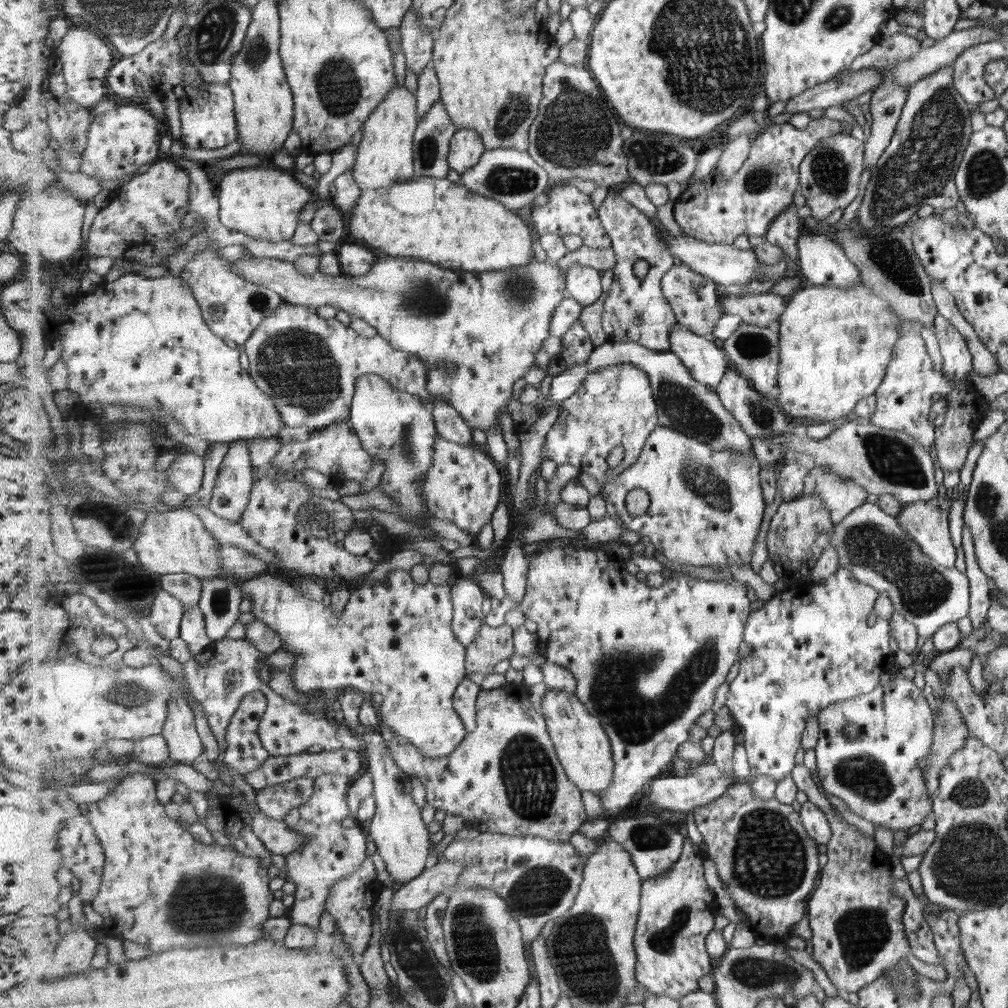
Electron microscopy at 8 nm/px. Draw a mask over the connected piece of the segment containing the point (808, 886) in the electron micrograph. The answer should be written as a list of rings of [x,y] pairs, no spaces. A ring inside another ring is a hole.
[[[749,780],[742,783],[733,783],[718,800],[710,802],[710,804],[695,810],[694,819],[698,831],[704,838],[704,843],[708,846],[706,857],[715,863],[720,880],[728,887],[728,892],[730,893],[732,900],[735,900],[737,906],[743,910],[742,914],[747,918],[755,938],[763,938],[763,940],[767,940],[767,943],[774,944],[786,942],[792,935],[794,935],[796,925],[803,920],[805,914],[807,915],[809,901],[811,900],[815,889],[818,887],[817,882],[820,880],[820,874],[824,871],[824,869],[821,869],[821,866],[819,866],[819,848],[817,848],[819,844],[814,838],[811,838],[811,835],[804,828],[804,823],[801,822],[800,812],[797,814],[793,806],[783,805],[777,798],[763,801],[759,796],[754,794],[754,791],[752,790],[752,781]]]

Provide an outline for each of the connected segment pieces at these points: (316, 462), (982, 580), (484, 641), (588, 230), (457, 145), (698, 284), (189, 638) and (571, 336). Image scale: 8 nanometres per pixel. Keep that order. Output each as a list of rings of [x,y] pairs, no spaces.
[[[350,421],[327,424],[323,428],[312,430],[308,441],[289,442],[285,444],[277,456],[273,458],[272,466],[284,474],[292,474],[294,469],[313,468],[332,479],[352,478],[361,482],[373,466],[375,458],[364,450],[361,440]]]
[[[965,524],[961,529],[961,547],[964,554],[965,574],[968,575],[969,587],[971,588],[969,619],[972,628],[978,629],[979,625],[987,617],[988,608],[991,604],[988,594],[990,581],[980,571],[978,564],[975,562],[971,535]]]
[[[484,624],[477,638],[467,647],[466,668],[469,673],[483,672],[513,656],[513,630],[508,624],[493,628]]]
[[[568,183],[563,186],[555,186],[555,188],[551,187],[547,194],[549,195],[549,204],[534,206],[533,211],[527,212],[535,230],[540,235],[563,237],[565,234],[573,234],[581,236],[584,245],[591,246],[591,248],[611,248],[613,246],[611,235],[603,226],[599,209],[595,210],[595,206],[591,204],[589,194],[584,194],[579,188]]]
[[[457,130],[450,144],[449,166],[461,176],[481,160],[485,151],[487,146],[475,130]]]
[[[675,265],[662,280],[663,294],[676,312],[679,324],[689,328],[694,334],[713,335],[717,322],[723,316],[721,289],[706,276],[695,272],[691,267]]]
[[[200,605],[186,608],[180,637],[187,642],[193,655],[202,653],[213,642],[207,634],[205,615]]]
[[[579,320],[562,337],[559,358],[565,363],[566,369],[571,369],[585,365],[595,349],[587,330],[583,327],[582,321]]]

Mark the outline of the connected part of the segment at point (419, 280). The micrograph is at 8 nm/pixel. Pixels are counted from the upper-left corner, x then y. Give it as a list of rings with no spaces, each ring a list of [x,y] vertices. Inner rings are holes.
[[[252,254],[229,263],[231,263],[231,269],[235,269],[235,271],[237,271],[239,275],[243,275],[245,279],[249,279],[249,281],[257,285],[269,287],[271,291],[280,294],[284,302],[305,306],[312,310],[329,304],[336,310],[340,309],[344,311],[352,318],[365,321],[368,325],[373,327],[373,329],[376,329],[378,335],[389,340],[389,343],[395,349],[413,353],[421,360],[424,360],[426,364],[429,363],[430,377],[428,380],[428,390],[432,393],[430,396],[430,405],[437,400],[437,398],[443,398],[443,400],[449,402],[457,412],[460,412],[461,416],[463,416],[472,427],[475,427],[475,430],[481,430],[484,434],[489,433],[489,430],[493,430],[495,424],[501,422],[501,414],[506,411],[505,408],[507,408],[507,406],[511,404],[511,400],[513,400],[515,382],[519,379],[524,379],[532,368],[537,367],[537,353],[539,353],[539,350],[543,347],[544,341],[550,338],[550,322],[553,312],[556,312],[560,303],[567,298],[567,272],[563,274],[561,268],[559,268],[559,264],[553,260],[546,260],[544,262],[533,260],[533,262],[529,262],[527,266],[519,266],[519,268],[510,270],[472,273],[469,271],[453,270],[448,267],[441,268],[441,266],[437,266],[437,264],[433,264],[433,262],[423,262],[423,260],[415,260],[415,258],[395,258],[395,256],[386,255],[383,258],[375,259],[375,261],[373,261],[373,268],[361,276],[347,274],[341,274],[339,276],[328,275],[321,272],[321,270],[315,272],[315,274],[301,274],[301,272],[298,272],[297,266],[295,266],[293,262],[287,262],[277,258],[259,258],[254,257]],[[441,363],[455,363],[456,370],[451,371],[448,368],[450,364]]]

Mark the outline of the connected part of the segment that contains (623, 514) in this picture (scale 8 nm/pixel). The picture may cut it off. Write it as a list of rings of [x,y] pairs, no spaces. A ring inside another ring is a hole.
[[[658,426],[653,432],[652,436],[648,439],[643,454],[641,454],[636,464],[629,467],[625,472],[619,473],[619,476],[609,479],[603,488],[604,492],[608,494],[609,500],[617,508],[617,517],[624,525],[625,528],[633,530],[641,537],[648,536],[650,542],[662,552],[662,554],[669,560],[683,564],[685,566],[710,566],[716,569],[726,569],[729,566],[750,564],[751,556],[753,556],[753,546],[755,546],[755,540],[761,532],[761,522],[763,522],[763,516],[765,516],[765,494],[761,480],[761,464],[757,456],[745,455],[744,453],[737,453],[736,451],[718,451],[704,443],[701,443],[699,439],[690,438],[688,435],[682,434],[681,431],[675,430],[668,426]],[[633,488],[643,488],[649,492],[651,496],[651,508],[647,510],[645,516],[631,516],[627,512],[627,506],[625,506],[625,498],[627,494],[633,490]]]

